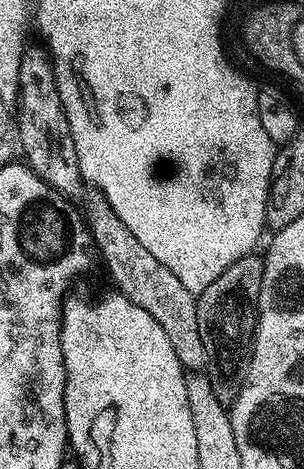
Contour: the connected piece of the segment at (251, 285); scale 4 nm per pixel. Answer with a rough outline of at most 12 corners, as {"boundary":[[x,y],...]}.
{"boundary":[[264,258],[226,266],[202,294],[206,379],[230,406],[256,338]]}

